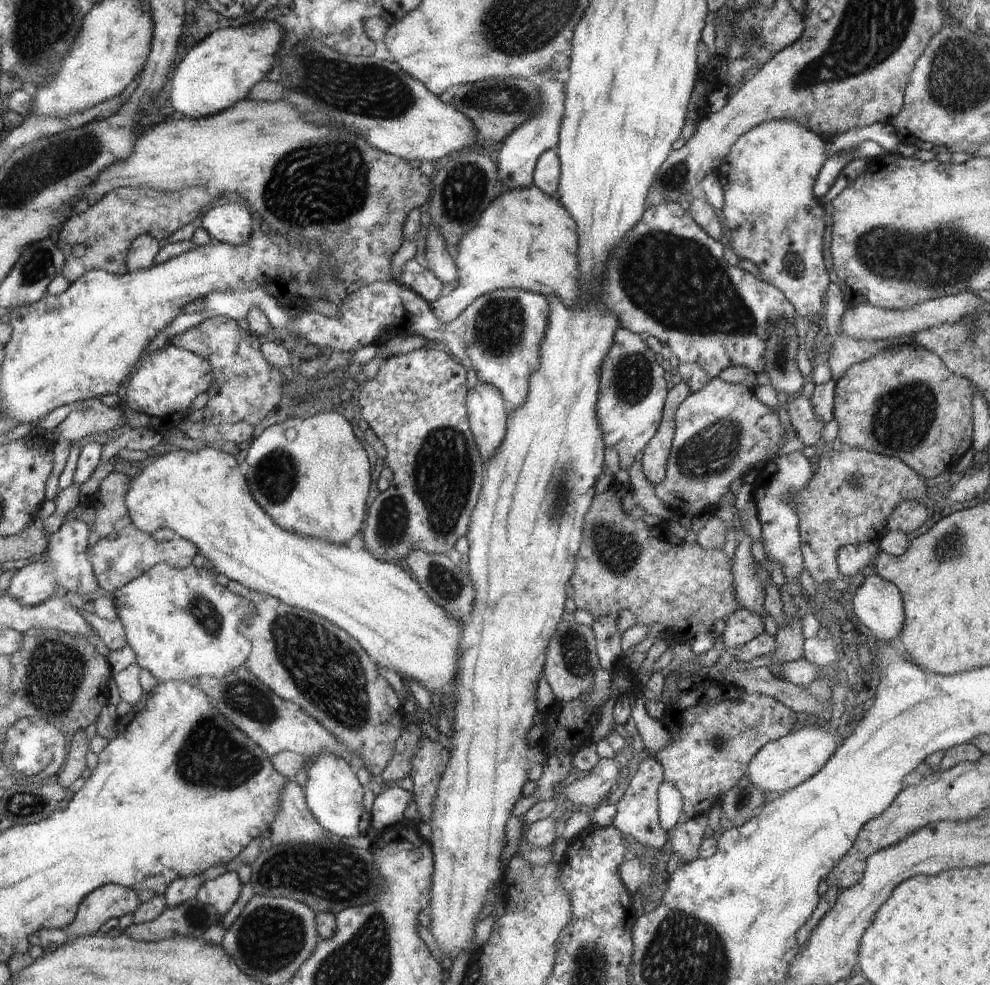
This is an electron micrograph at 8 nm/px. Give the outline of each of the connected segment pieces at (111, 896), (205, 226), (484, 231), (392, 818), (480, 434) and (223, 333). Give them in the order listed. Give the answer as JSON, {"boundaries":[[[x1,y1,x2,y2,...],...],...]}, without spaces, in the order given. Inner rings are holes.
{"boundaries":[[[106,884,97,890,90,892,78,906,77,916,74,921,62,929,40,928,35,934,40,939,39,946,44,952,54,949,60,944,69,942,83,935,94,935,99,933,100,927,108,920,118,920,126,914,134,913,141,903,137,898,137,892,121,885]],[[240,204,214,206,202,218,202,229,215,241,238,247,250,241,253,232,250,212]],[[534,184,518,189,508,189,498,196,477,220,472,229,460,236,457,248,452,248,459,271,458,291,439,297,432,311,440,321,454,321,476,298,506,289,523,289,541,293,547,298,560,296,564,304,572,304,578,298,578,260,576,260,576,224,568,218,568,212,554,197,541,192]],[[396,784,384,786,384,791,374,800,371,811,371,827,382,831,398,822,404,821,404,815,414,794,406,793]],[[483,381,467,392,465,400,468,423,485,466,504,439,507,402,492,384]],[[216,316,204,320,195,328,189,329,180,335,170,337,169,345,192,352,209,365,212,374,211,387,208,394,208,404,202,409,204,422,210,425,234,425,242,422,255,427,258,420,266,418,268,412,280,402,282,386,285,387,285,378,282,371,274,369,261,354,261,340,255,334,244,331,237,326,237,322,226,316]]]}

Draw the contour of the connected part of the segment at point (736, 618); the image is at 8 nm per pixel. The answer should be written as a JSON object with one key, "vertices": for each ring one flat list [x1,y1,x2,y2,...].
{"vertices":[[747,609,737,611,725,623,726,630,721,640,727,649,744,646,765,632,763,618]]}

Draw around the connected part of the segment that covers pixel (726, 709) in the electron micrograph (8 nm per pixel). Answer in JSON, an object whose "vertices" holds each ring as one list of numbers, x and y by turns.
{"vertices":[[709,677,682,691,676,702,666,705,662,724,669,738,667,745,656,753,654,758,662,766,664,781,671,781,680,790,687,818,694,816,694,806,709,803,711,798,720,802,720,796,746,775,753,757,766,744,787,736,793,730,796,718,796,712,770,696,732,689]]}

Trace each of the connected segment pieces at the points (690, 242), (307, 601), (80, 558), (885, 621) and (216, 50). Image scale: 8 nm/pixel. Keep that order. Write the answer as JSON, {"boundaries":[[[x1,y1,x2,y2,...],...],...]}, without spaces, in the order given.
{"boundaries":[[[665,201,661,204,648,207,644,212,643,220,632,230,632,234,628,234,624,238,624,242,614,250,612,256,612,264,607,262,607,274,601,291,603,303,610,308,614,308,620,316,621,329,627,329,629,332,640,336,652,335,658,338,662,345,667,344,673,353,673,358,680,361,680,365,676,372,680,373,682,381,688,384,691,393,700,391,710,380,719,377,720,372,723,372,731,365,739,365,740,367,748,368,755,374,764,371,763,355,765,352,766,342,769,338,769,332,773,329,771,324,777,319,785,319,786,321,794,322,795,309,794,306,786,299,786,296,777,290,774,286,766,282,758,280,754,275,749,274,748,268,739,265,731,266,724,260,723,256,724,242,716,241,711,238,693,219,689,216,689,210,684,210,681,204,671,201]],[[199,444,197,452,189,452,170,446,168,449,165,449,164,454,149,459,150,464,148,464,146,468,142,468,137,476,130,478,130,486,128,486,128,492,126,492,126,509,131,522,136,528,150,535,162,528,172,530,177,537,188,540,197,549,197,552,206,558,208,561,206,564,210,569,224,574,230,581,237,581,239,584,251,590,275,597,281,602,284,602,287,606,303,609,304,611,316,614,328,620,328,622,338,626,338,628,344,630,349,636,352,636,352,639,355,639,368,654,372,663,395,670,405,682,407,676,408,678,412,678,412,680,416,680,416,682,421,684,429,692,440,692,440,696,443,697,444,702,449,706,452,704,454,695,453,679,456,673,458,644,461,638,464,620,456,621,452,619,451,615,448,615,446,611,434,604,423,592,423,589,417,582,414,582,414,580,402,570,400,565,397,566,393,564,392,561,377,560,376,556,373,556,371,551,365,548,350,550,344,543,332,543,327,539,308,537,307,535,291,532,288,529,282,529,270,518,270,516,268,516,268,514,266,514,258,505,258,502,256,502,255,497,252,496,246,476,240,471,239,464,234,456,232,456,232,454,226,454,226,452,222,452,222,450,218,450,216,447,212,448,212,446,207,446,206,444]],[[81,520,64,521,52,536,53,539,50,540,47,552,42,558,35,559,28,566,18,569,5,592,22,607,39,606,47,599,51,599,56,591,69,591,82,595,90,594,98,588,93,565,86,553,88,544,92,544,86,524]],[[878,574,868,577,853,596,854,612,860,622,868,627,875,641,890,643,899,636,904,625,904,604,901,593,894,584,881,578]],[[257,21,251,26,227,27,216,30,202,41,192,46,185,56,174,62,170,82,170,104,181,118,198,119,223,112,241,99,248,96,250,90,262,80,268,80,266,74,272,69,273,62,284,46,285,31,278,24,271,21]]]}

